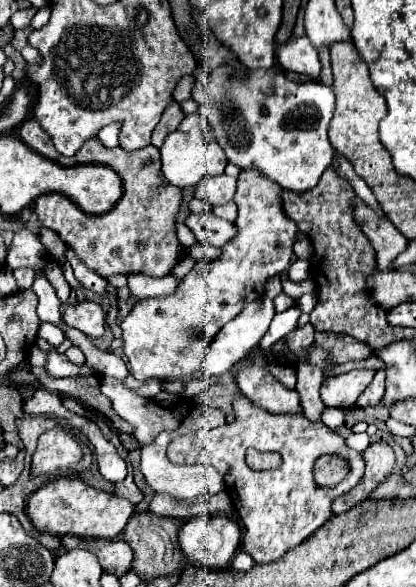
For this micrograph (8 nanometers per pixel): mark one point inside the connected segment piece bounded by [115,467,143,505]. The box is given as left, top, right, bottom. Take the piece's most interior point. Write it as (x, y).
(127, 489)

